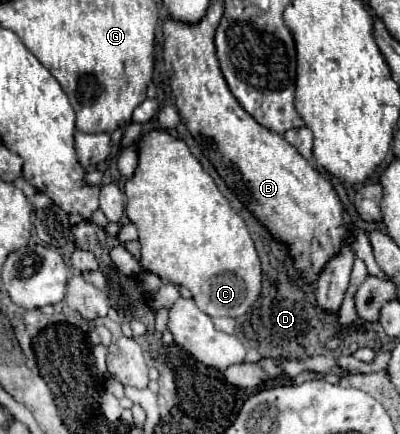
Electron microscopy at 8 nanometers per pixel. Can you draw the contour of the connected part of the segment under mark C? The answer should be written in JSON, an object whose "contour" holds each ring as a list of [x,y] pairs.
{"contour":[[[149,131],[139,145],[141,165],[137,165],[137,173],[125,183],[125,213],[139,229],[141,265],[163,281],[187,287],[193,293],[197,307],[211,317],[245,315],[261,293],[261,263],[245,221],[233,211],[231,203],[221,195],[211,175],[203,171],[201,163],[183,141],[173,139],[163,131]]]}

